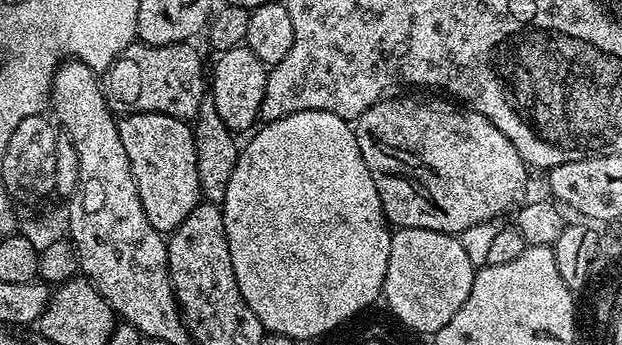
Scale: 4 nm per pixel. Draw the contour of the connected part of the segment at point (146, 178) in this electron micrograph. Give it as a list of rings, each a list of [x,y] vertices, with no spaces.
[[[139,113],[124,116],[118,122],[117,128],[119,141],[123,141],[123,149],[127,149],[127,161],[135,177],[139,201],[143,205],[143,213],[147,213],[147,221],[151,221],[156,231],[173,232],[179,225],[183,225],[183,221],[187,221],[191,209],[195,209],[198,203],[202,202],[192,126],[184,119],[167,117],[159,113]]]

